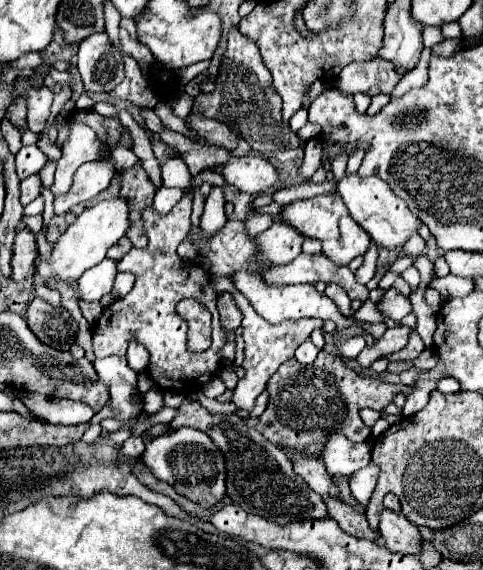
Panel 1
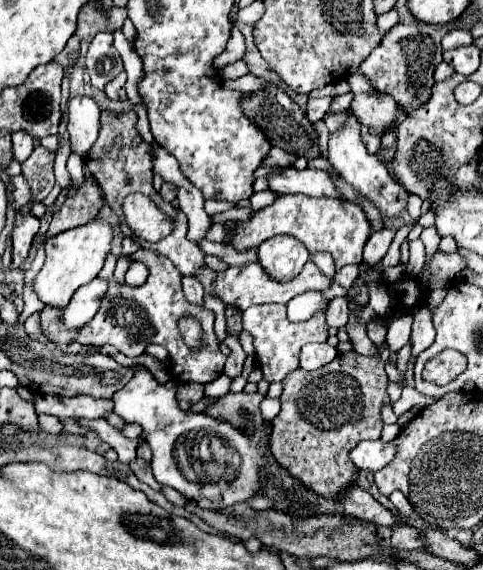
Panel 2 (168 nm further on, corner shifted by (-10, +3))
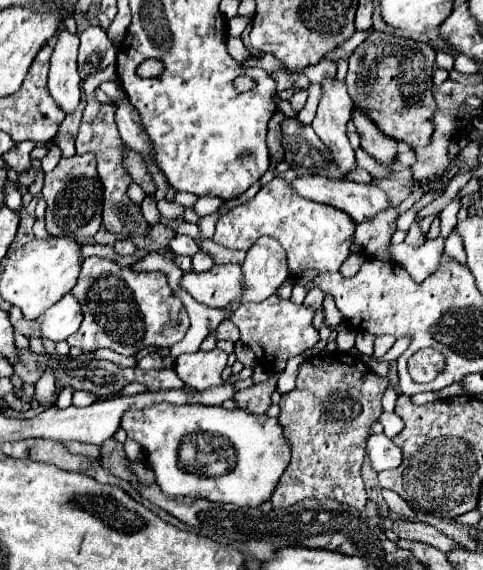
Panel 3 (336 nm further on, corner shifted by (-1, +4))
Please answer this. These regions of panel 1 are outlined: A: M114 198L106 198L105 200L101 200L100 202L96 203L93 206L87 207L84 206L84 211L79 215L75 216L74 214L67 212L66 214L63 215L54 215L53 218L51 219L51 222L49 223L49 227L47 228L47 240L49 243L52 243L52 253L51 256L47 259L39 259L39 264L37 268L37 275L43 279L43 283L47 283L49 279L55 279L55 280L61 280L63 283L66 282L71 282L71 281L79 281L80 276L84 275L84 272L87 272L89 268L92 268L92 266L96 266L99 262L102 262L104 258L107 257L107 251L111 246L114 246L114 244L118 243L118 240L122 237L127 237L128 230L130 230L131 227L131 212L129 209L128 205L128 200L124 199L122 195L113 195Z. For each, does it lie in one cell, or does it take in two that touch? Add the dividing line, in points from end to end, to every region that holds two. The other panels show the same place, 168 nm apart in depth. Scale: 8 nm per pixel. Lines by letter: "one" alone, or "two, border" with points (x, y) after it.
A: two, border (76, 217), (64, 231), (54, 244)

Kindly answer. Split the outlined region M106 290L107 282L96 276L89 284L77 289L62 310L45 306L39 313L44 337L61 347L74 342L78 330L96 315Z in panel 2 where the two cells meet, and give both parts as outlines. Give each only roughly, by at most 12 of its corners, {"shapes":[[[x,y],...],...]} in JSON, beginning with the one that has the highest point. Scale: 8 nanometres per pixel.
{"shapes":[[[98,276],[77,289],[60,316],[79,330],[96,315],[107,282]],[[45,306],[39,314],[41,332],[63,347],[78,330],[66,328],[61,309]]]}

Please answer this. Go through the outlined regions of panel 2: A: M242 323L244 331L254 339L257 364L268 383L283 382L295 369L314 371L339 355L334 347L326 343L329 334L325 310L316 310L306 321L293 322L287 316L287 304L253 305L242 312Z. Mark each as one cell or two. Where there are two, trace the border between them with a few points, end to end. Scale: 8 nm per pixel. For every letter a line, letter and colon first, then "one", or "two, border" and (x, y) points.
A: two, border (325, 342), (307, 342), (304, 344), (298, 355), (299, 367)

